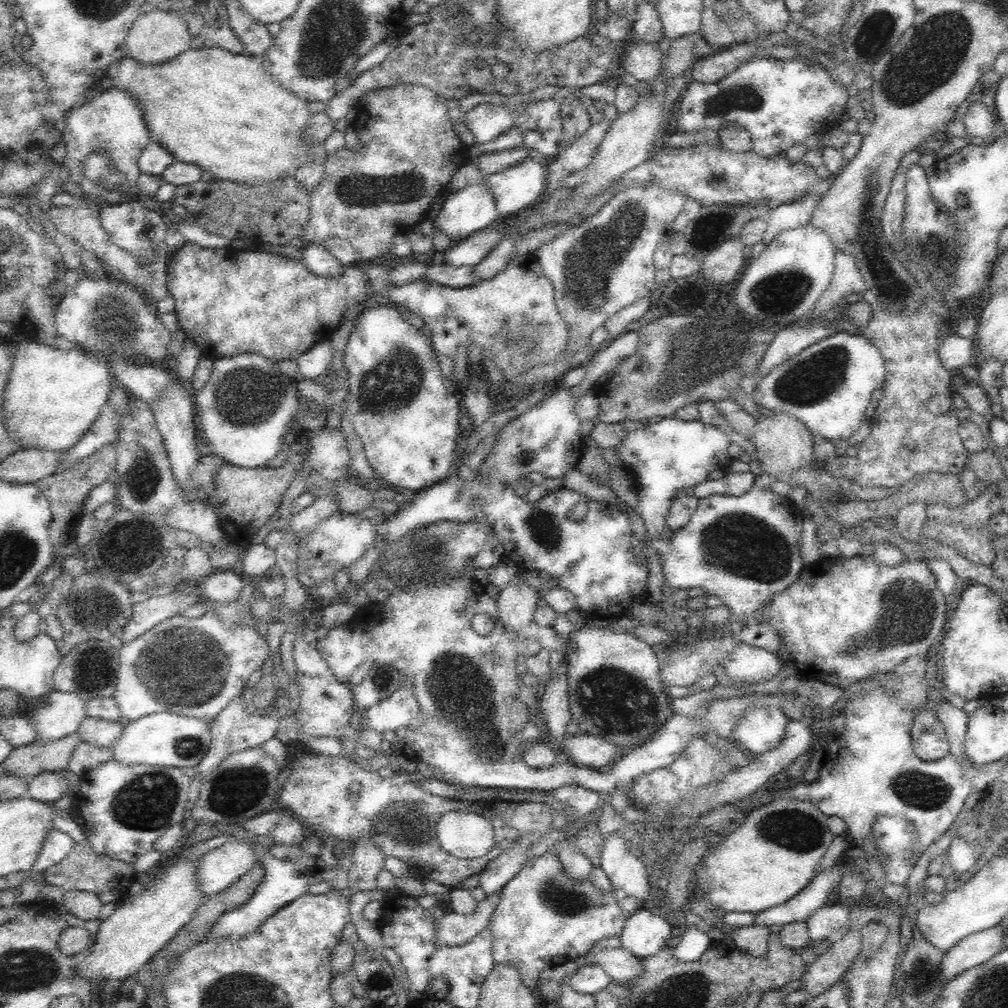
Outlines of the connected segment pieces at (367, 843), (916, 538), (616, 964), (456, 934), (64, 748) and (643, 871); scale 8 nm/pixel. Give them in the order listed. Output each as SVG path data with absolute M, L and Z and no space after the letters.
M373 837L356 842L351 851L353 865L348 871L350 891L355 894L377 889L376 876L382 870L386 856L373 844Z
M910 502L902 506L895 514L895 532L898 532L904 539L909 542L919 543L922 539L923 524L927 520L925 515L927 504L923 502Z
M592 945L587 952L588 962L600 966L613 983L626 986L640 971L641 958L624 947L600 947Z
M500 893L487 896L479 902L470 914L447 912L435 919L435 944L437 946L460 946L466 944L474 935L487 928L494 908L500 900Z
M77 732L53 742L36 739L31 744L12 749L1 766L6 774L26 782L41 773L60 773L67 769L72 752L81 742Z
M618 831L612 833L604 840L600 868L621 895L637 898L646 907L656 905L650 896L650 869L643 858L628 851L629 845Z

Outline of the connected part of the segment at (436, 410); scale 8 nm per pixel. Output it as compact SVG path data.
M390 304L363 307L353 325L343 358L350 382L350 394L344 402L348 408L345 418L350 419L363 442L375 478L385 486L404 486L410 492L444 482L450 477L448 470L452 466L458 438L460 405L456 396L446 390L431 338L417 330L410 321L406 322L395 306Z

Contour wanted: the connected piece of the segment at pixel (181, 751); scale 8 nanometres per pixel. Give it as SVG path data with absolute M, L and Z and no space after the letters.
M162 711L149 714L123 726L112 746L112 759L126 766L147 765L196 769L209 750L211 734L209 722Z

